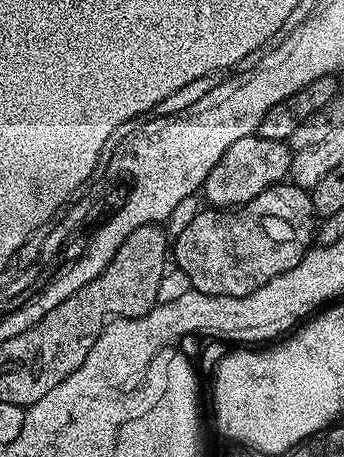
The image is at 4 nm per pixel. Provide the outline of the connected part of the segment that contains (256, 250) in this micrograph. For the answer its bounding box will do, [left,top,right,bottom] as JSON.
[173,182,317,296]

